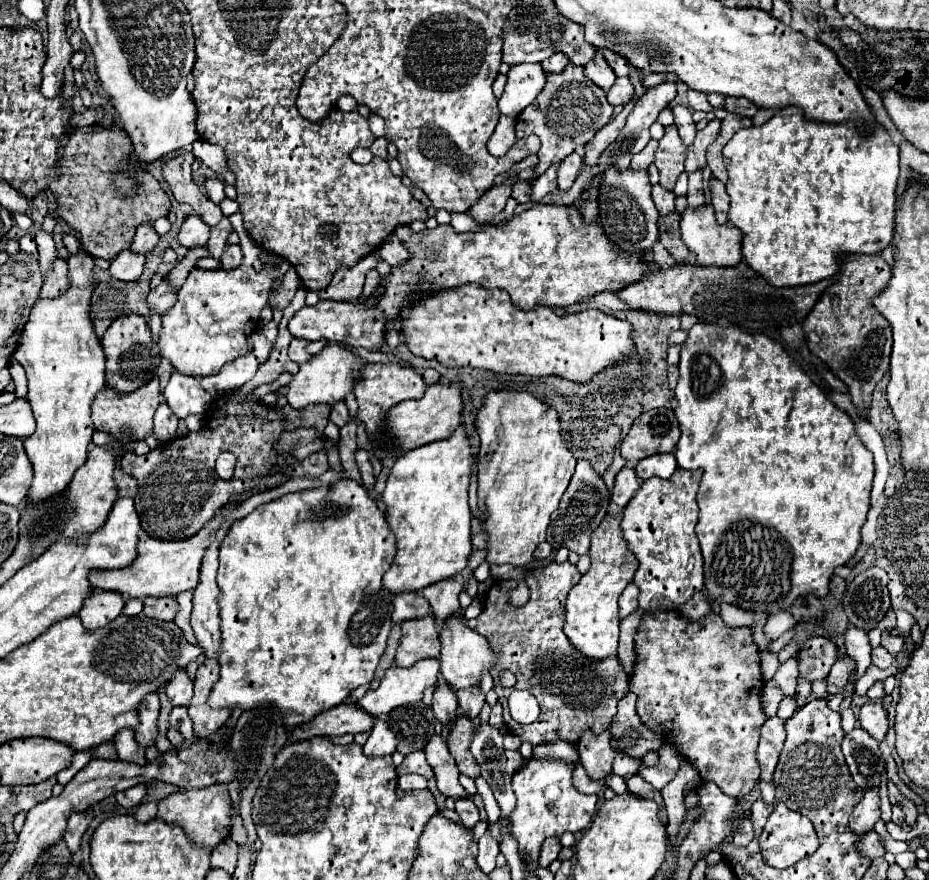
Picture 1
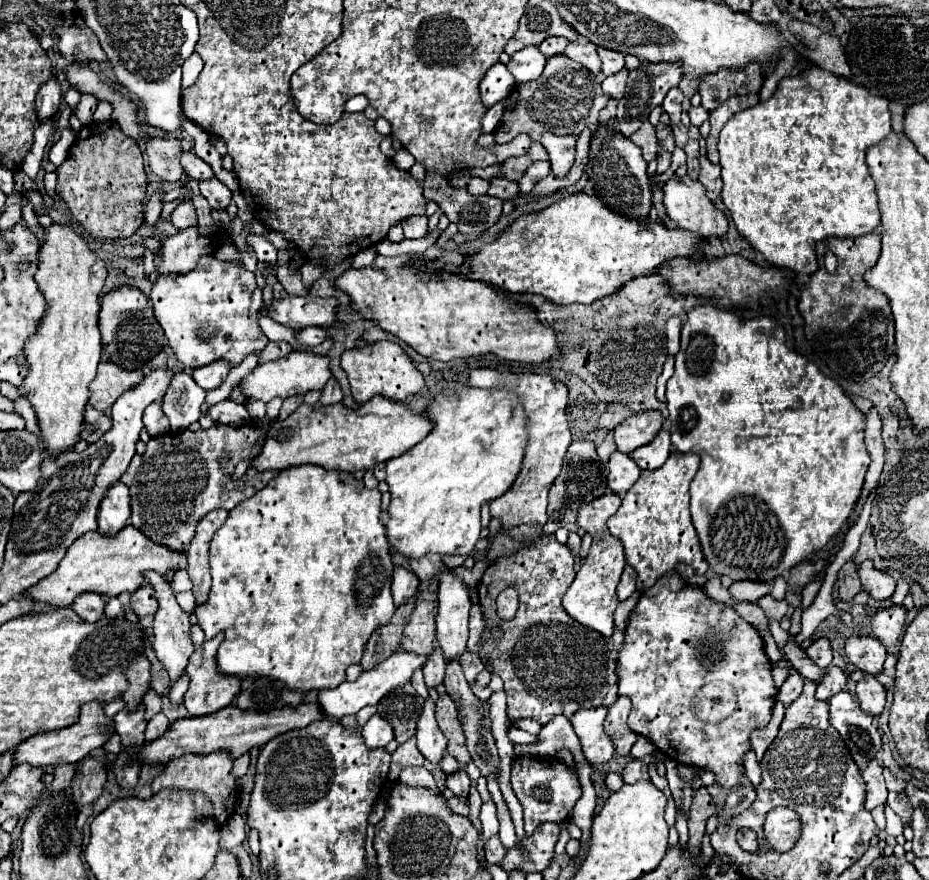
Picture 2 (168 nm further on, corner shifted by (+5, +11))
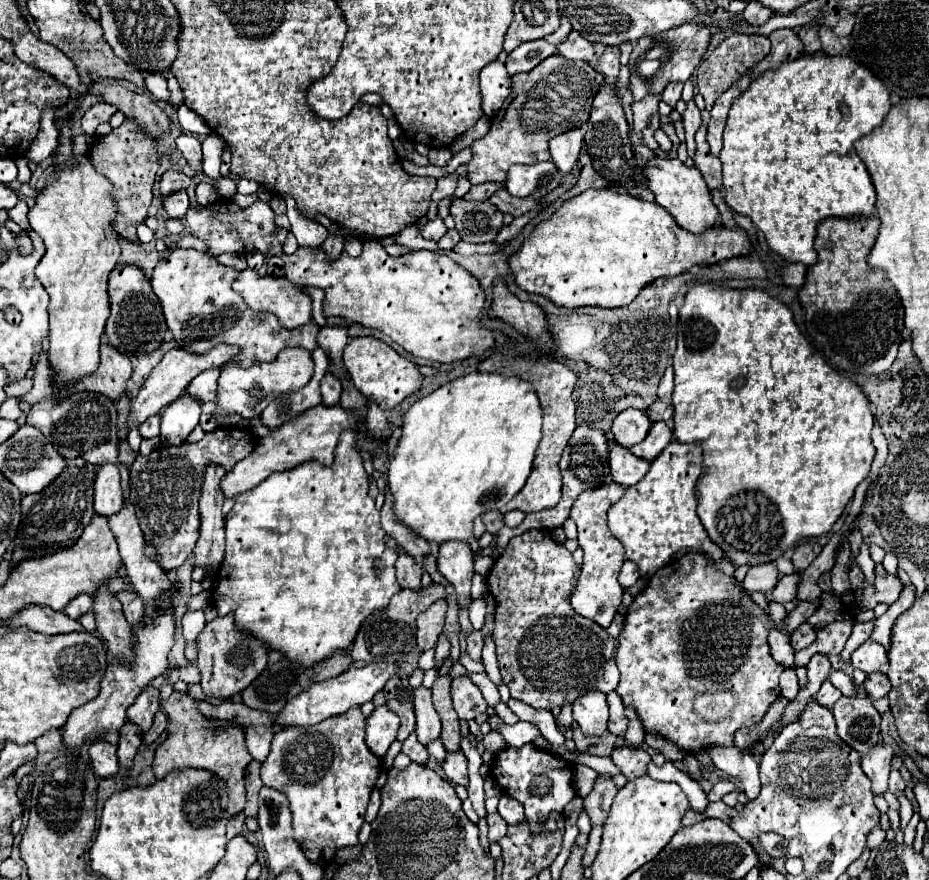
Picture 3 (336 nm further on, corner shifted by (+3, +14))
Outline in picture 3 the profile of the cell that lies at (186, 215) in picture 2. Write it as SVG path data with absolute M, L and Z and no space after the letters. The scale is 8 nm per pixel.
M180 191L180 193L174 193L172 197L166 197L166 199L164 199L164 209L166 209L166 213L168 213L172 219L184 219L186 211L190 209L188 193L186 193L186 191Z

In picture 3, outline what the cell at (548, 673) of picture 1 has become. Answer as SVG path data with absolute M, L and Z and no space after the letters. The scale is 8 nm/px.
M530 529L518 537L512 537L504 553L494 561L494 567L486 575L486 587L496 599L496 657L504 683L510 689L512 699L518 699L534 709L552 709L572 705L578 697L588 691L610 693L618 687L618 669L614 661L616 637L624 623L622 613L618 613L608 629L580 617L570 607L570 595L576 587L580 567L574 563L572 553L564 545L556 543L550 531Z

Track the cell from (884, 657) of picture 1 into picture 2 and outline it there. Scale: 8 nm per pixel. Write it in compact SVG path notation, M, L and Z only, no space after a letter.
M854 634L846 640L844 650L846 650L848 660L858 670L862 670L866 674L872 674L872 676L882 672L882 664L886 660L886 650L876 638Z

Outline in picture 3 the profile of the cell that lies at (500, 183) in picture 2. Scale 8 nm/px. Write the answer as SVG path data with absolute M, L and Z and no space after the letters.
M482 183L482 185L472 185L472 189L464 195L464 199L470 199L470 201L486 201L490 199L498 189L506 187L504 183Z

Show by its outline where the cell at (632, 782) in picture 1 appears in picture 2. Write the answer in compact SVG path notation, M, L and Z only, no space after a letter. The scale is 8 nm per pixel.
M630 760L622 770L622 778L626 784L634 784L638 780L650 780L648 778L648 764L642 760Z

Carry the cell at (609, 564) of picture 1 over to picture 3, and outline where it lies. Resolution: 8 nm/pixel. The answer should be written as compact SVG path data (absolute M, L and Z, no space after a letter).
M610 483L600 489L592 489L588 493L582 493L570 511L570 517L578 525L578 545L584 551L582 573L580 573L574 593L570 597L570 603L578 615L596 621L600 627L608 627L612 623L618 607L622 605L622 595L624 595L624 589L618 583L618 575L620 575L620 569L624 563L624 547L610 533L610 529L606 525L606 513L622 497L622 493L624 493L624 489L618 483Z

